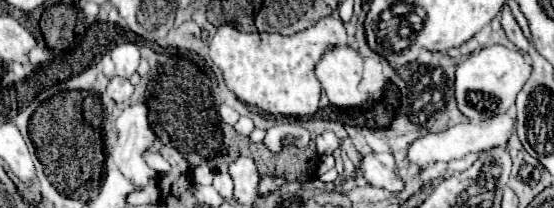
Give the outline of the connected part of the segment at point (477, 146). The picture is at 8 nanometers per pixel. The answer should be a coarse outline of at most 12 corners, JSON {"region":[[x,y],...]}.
{"region":[[509,114],[431,132],[409,146],[411,166],[507,144]]}

